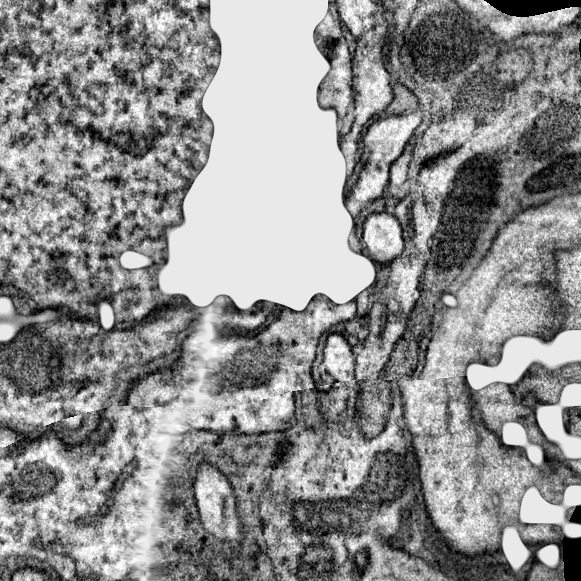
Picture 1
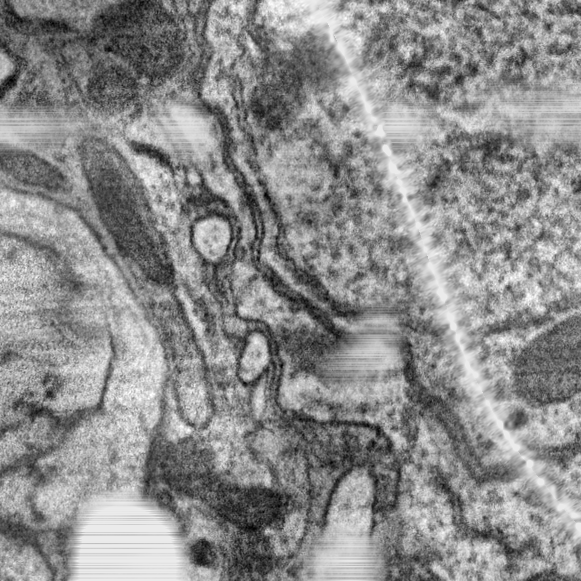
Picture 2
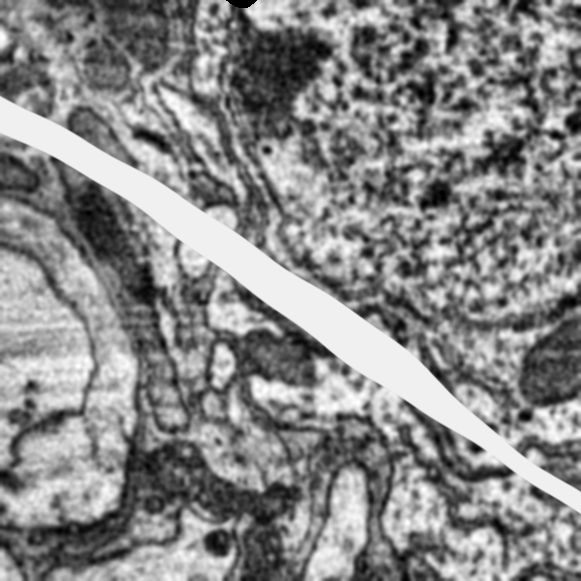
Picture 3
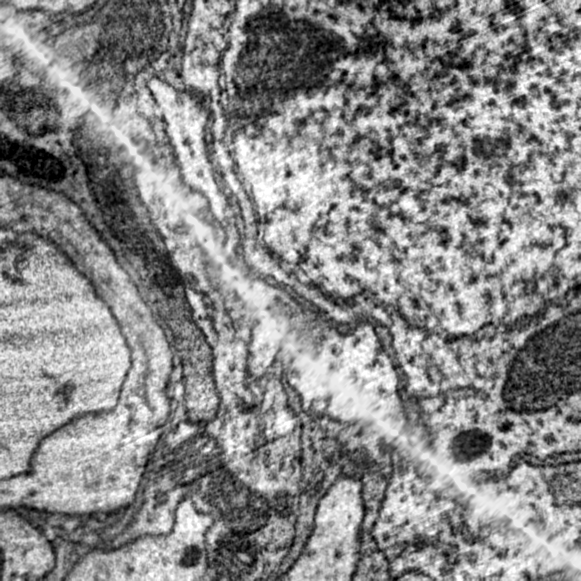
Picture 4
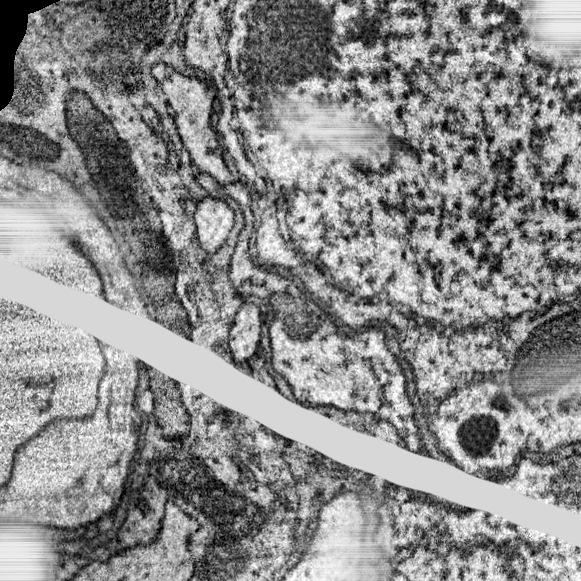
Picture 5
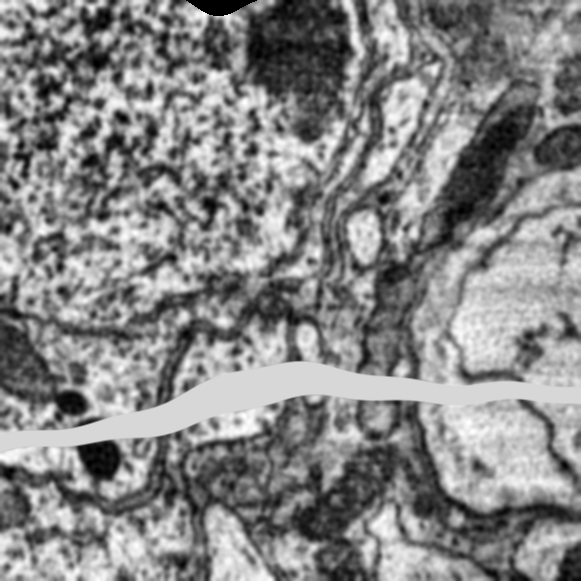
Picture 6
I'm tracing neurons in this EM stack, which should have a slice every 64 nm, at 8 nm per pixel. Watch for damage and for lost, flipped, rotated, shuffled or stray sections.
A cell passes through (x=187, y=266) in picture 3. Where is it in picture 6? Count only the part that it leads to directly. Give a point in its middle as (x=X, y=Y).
(x=363, y=229)

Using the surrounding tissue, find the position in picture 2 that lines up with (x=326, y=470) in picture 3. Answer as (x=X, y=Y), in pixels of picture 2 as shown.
(x=328, y=478)

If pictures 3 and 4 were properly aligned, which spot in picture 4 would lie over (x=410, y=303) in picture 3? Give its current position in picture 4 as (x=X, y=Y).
(x=400, y=305)

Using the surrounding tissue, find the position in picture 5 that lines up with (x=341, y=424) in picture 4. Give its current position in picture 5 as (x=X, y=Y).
(x=341, y=413)

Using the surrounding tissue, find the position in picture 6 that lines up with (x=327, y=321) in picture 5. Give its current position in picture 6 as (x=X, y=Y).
(x=241, y=322)

